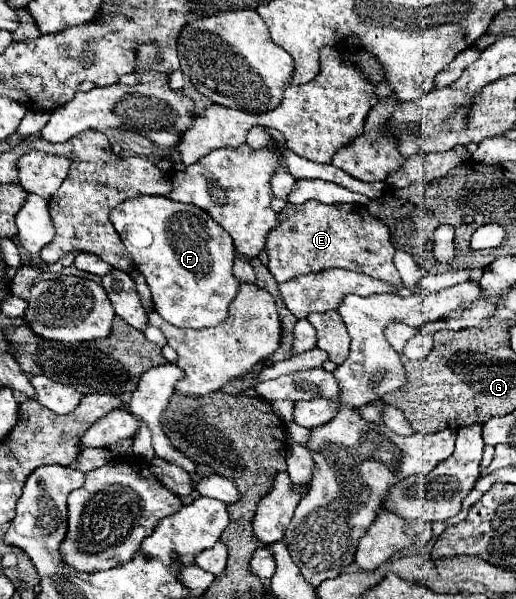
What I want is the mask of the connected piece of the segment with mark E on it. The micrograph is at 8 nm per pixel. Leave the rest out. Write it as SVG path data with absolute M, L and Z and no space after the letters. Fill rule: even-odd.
M309 200L301 206L287 204L279 212L279 226L267 238L269 270L277 282L289 282L297 276L323 272L329 268L347 268L381 278L401 286L399 272L393 264L395 248L389 240L389 228L373 218L359 204L321 204Z

